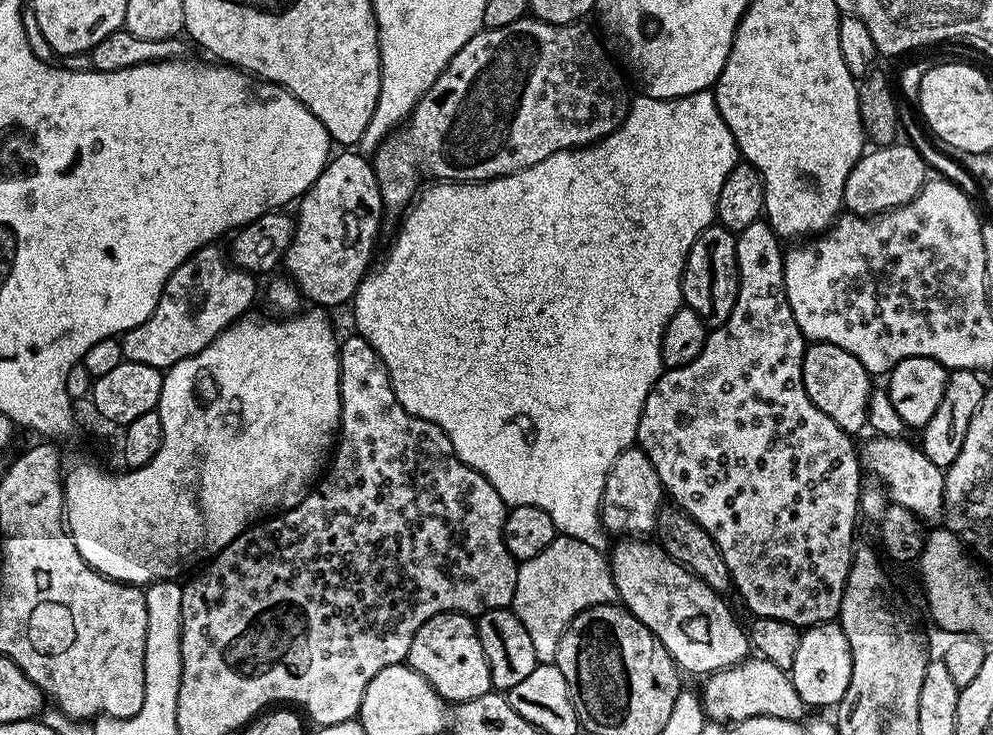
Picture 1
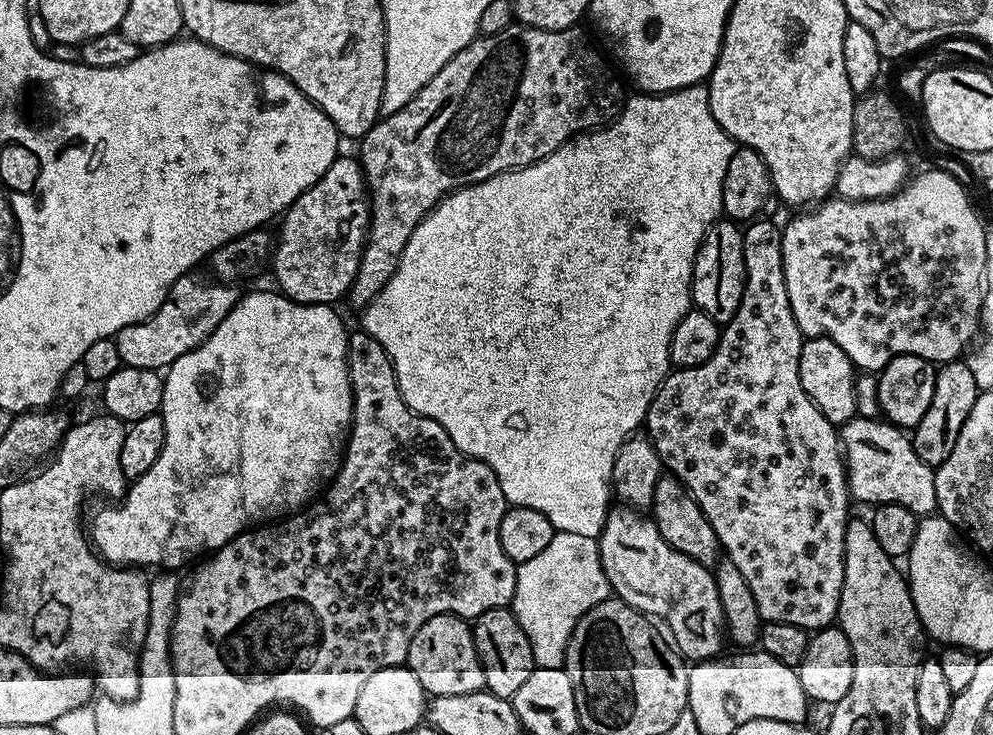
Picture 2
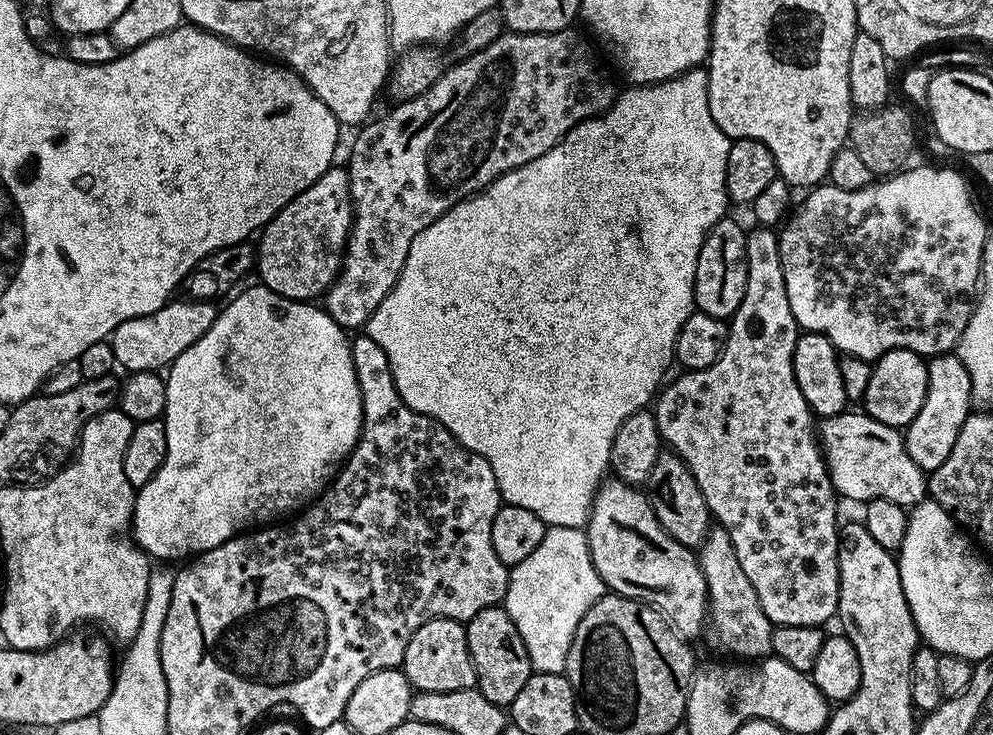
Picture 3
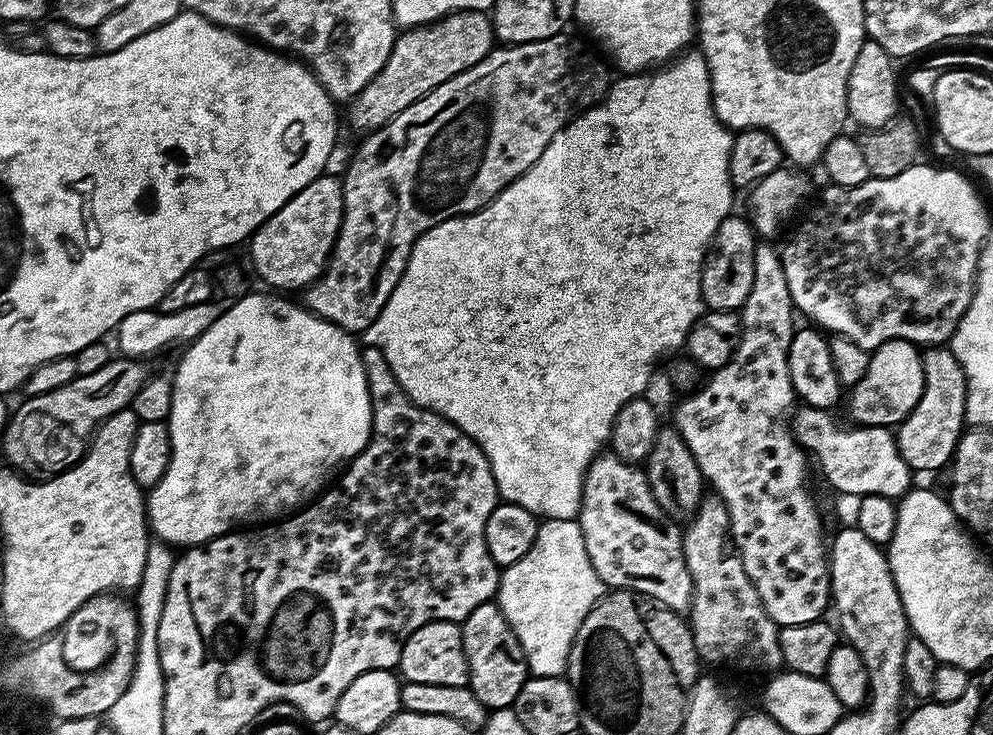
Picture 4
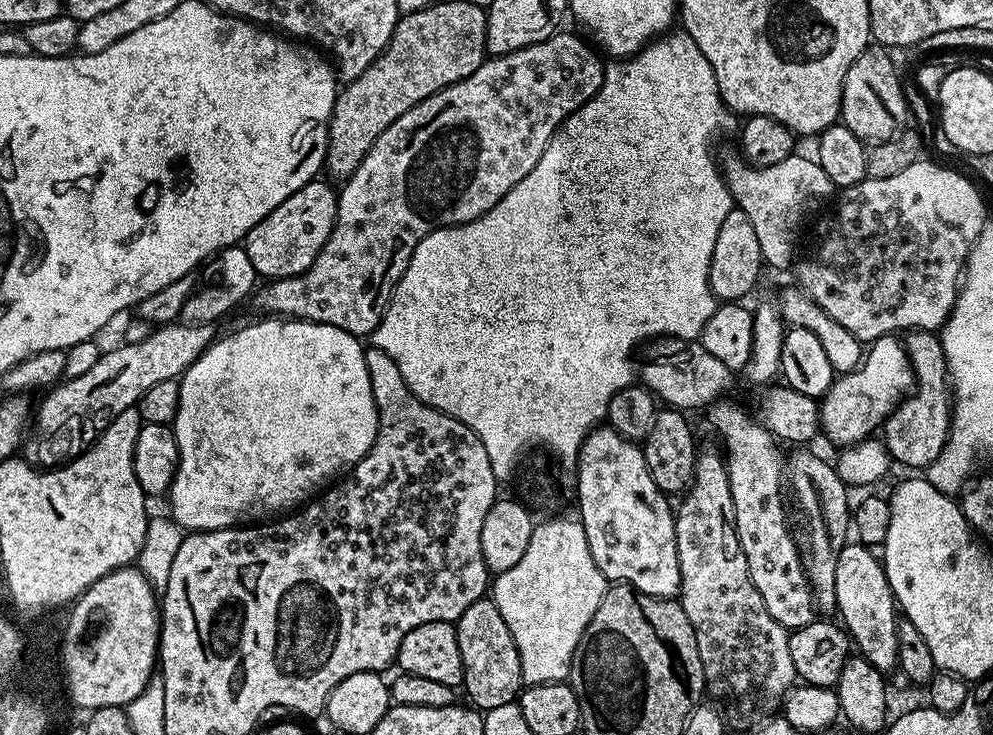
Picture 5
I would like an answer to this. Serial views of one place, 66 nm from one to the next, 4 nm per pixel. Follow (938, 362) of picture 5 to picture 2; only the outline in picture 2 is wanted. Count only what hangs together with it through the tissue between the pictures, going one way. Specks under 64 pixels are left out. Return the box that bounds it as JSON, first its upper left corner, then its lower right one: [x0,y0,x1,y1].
[910,359,977,466]

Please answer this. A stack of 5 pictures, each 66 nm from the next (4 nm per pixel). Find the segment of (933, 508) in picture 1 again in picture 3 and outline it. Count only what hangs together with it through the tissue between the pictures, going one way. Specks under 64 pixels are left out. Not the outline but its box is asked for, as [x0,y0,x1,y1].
[818,410,928,509]

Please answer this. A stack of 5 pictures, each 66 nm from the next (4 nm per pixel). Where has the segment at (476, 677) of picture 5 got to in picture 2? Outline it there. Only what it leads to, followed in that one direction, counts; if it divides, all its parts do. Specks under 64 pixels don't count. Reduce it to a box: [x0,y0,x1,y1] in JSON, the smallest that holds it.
[472,608,537,698]

